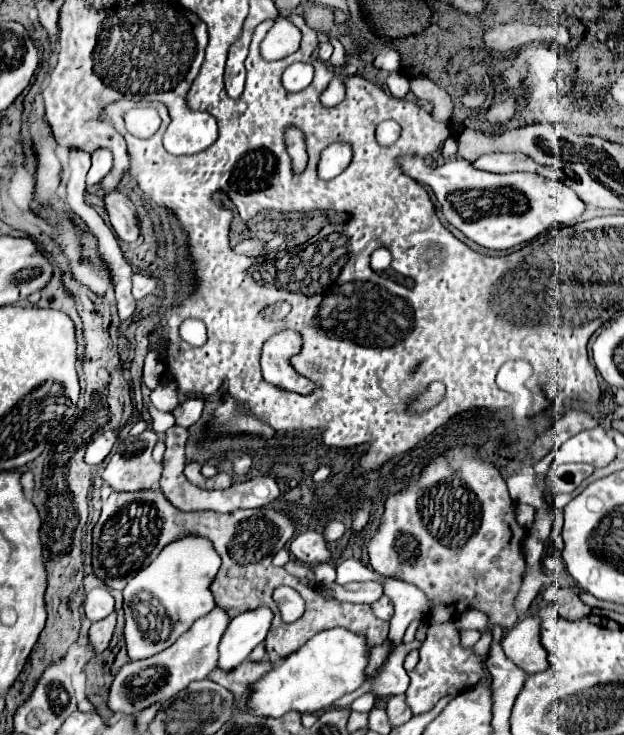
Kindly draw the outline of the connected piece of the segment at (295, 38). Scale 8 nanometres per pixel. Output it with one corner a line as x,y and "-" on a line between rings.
278,17
274,27
260,43
260,55
266,61
278,61
298,51
298,47
300,47
300,29
294,27
286,17

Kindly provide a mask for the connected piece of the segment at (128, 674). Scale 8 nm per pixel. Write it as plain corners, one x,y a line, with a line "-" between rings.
214,607
206,617
198,619
186,633
182,633
180,639
168,649
148,659
122,665
110,685
108,709
118,715
134,715
154,703
170,699
176,695
176,691
188,687
188,683
206,679
206,675
216,667
216,647
220,643
220,635
224,635
224,627
228,627
228,621
228,613
220,607

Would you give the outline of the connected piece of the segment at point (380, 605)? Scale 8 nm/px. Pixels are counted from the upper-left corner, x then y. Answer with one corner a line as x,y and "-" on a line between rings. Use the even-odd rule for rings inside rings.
382,595
378,601
374,601
372,605
372,613
378,617
378,619
382,619
382,621
390,621
392,619
392,615
394,615
394,605
392,605
392,601
386,597
386,595

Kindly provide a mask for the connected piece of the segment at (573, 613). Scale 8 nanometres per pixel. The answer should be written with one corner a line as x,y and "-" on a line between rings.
550,583
544,591
542,591
542,597
554,605
564,617
568,619
582,619
584,615
592,613
592,607
584,605
578,595
572,591
572,589
564,589
560,587
558,583

